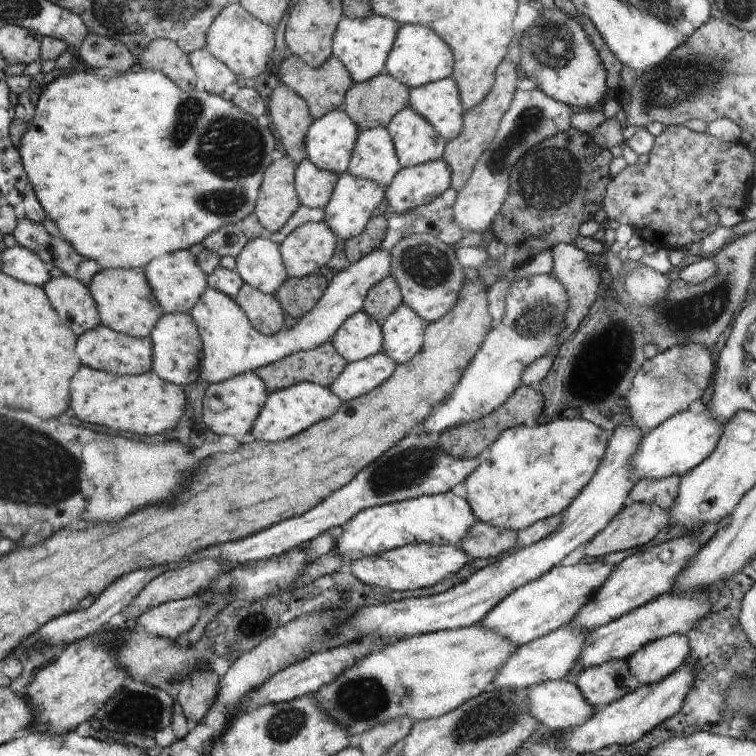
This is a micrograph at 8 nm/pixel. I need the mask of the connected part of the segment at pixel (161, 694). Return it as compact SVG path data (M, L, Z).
M128 677L124 686L116 691L108 702L101 705L100 710L94 716L94 721L100 728L112 732L140 734L155 738L158 732L172 726L172 718L177 708L176 700L171 693L146 683L136 682L132 677Z

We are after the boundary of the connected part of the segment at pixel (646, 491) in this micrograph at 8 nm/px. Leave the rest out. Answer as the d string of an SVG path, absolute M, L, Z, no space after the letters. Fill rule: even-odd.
M680 476L660 478L660 480L644 478L633 485L627 500L628 503L656 504L667 510L678 498L678 486L680 486Z

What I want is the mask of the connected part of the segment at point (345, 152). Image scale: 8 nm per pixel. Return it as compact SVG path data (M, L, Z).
M341 107L315 120L307 130L307 158L320 170L341 175L348 170L359 130Z

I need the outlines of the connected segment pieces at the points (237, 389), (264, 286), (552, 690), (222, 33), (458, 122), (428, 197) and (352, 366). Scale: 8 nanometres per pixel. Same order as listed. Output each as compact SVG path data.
M255 371L233 376L218 384L209 384L206 389L202 406L204 406L204 422L218 436L227 434L234 442L241 442L252 430L256 418L267 400L269 392L266 385Z
M267 236L246 243L236 258L235 269L246 284L264 294L274 295L288 277L279 244Z
M568 678L530 685L525 688L525 694L528 698L528 704L530 704L530 714L538 722L546 724L550 730L554 730L556 734L584 726L596 714L598 709L592 706L588 700L585 700L578 686L570 682Z
M228 3L209 26L206 48L223 62L238 78L252 80L264 72L274 50L274 29L242 8L240 3Z
M451 76L410 89L409 107L427 120L445 141L460 136L464 108Z
M442 159L401 167L385 188L388 209L406 214L408 210L428 204L451 187L451 178L450 165Z
M383 352L347 363L342 374L332 382L329 389L340 400L354 400L386 382L392 376L396 365L394 360L390 360Z

